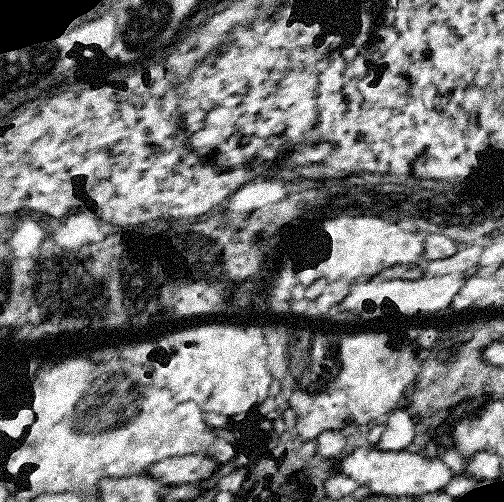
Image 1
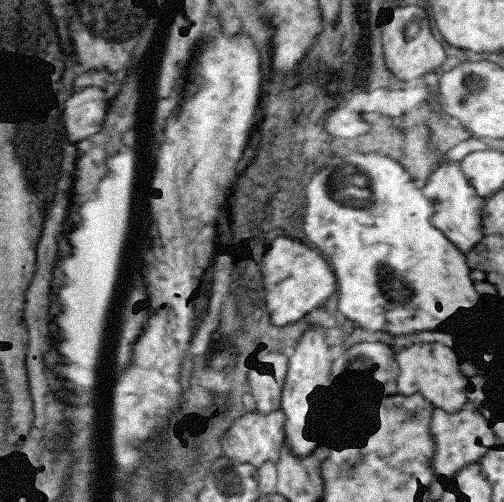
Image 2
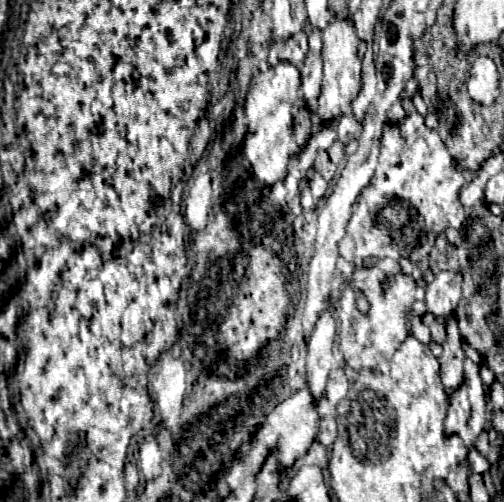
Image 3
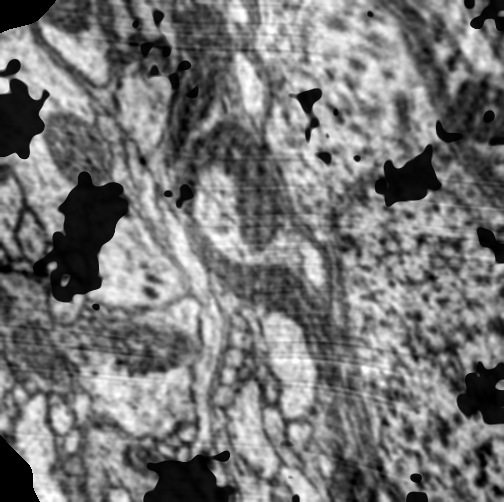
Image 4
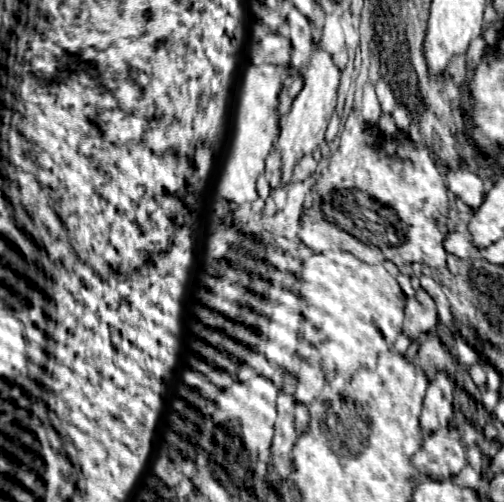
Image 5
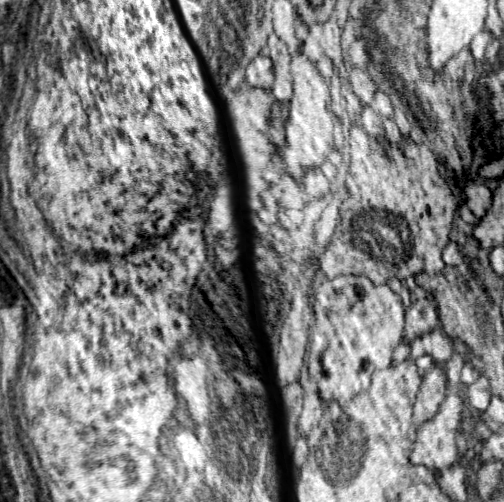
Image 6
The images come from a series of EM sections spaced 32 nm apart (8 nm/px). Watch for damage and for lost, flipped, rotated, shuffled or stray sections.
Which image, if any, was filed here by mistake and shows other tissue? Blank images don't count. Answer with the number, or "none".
2

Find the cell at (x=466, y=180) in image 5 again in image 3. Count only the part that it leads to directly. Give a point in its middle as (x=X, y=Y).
(x=498, y=191)

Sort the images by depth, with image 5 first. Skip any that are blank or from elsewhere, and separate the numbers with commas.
5, 1, 6, 4, 3

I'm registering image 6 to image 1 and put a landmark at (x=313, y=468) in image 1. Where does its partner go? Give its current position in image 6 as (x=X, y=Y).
(x=470, y=276)

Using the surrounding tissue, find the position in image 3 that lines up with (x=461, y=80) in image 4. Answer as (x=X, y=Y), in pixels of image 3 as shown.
(x=0, y=316)

